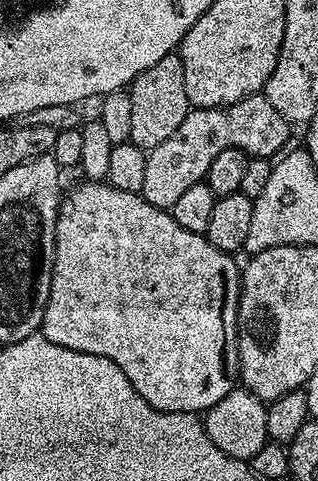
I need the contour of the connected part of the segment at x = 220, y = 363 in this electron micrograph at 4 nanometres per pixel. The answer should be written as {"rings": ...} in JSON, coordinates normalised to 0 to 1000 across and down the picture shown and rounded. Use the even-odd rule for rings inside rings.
{"rings":[[[261,378],[242,391],[211,393],[208,405],[189,420],[189,443],[182,445],[182,462],[176,464],[176,534],[164,547],[164,593],[157,595],[157,620],[151,634],[138,647],[138,669],[132,676],[132,694],[157,711],[170,711],[182,719],[195,719],[208,728],[245,728],[258,736],[308,736],[321,744],[346,744],[346,753],[358,753],[358,761],[371,761],[371,769],[384,769],[384,778],[396,778],[396,786],[409,786],[409,802],[421,802],[421,811],[434,811],[434,819],[447,819],[447,827],[459,827],[459,836],[472,836],[472,844],[484,844],[484,852],[500,857],[519,854],[516,840],[516,798],[528,798],[528,823],[541,830],[535,840],[544,857],[613,857],[638,861],[657,848],[676,844],[686,836],[698,836],[698,827],[711,827],[711,819],[723,819],[723,811],[745,805],[748,784],[755,780],[755,746],[748,744],[748,719],[742,717],[742,647],[748,644],[748,628],[755,626],[755,568],[758,551],[742,551],[745,534],[739,530],[686,520],[667,509],[651,489],[623,482],[588,482],[572,478],[572,470],[560,470],[560,462],[547,462],[538,439],[500,432],[497,428],[472,428],[472,420],[459,420],[453,410],[434,399],[399,399],[396,395],[371,395],[355,391],[336,378]]]}

